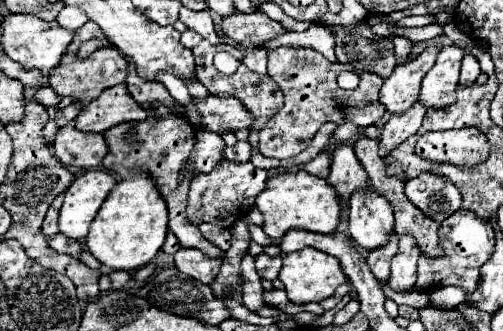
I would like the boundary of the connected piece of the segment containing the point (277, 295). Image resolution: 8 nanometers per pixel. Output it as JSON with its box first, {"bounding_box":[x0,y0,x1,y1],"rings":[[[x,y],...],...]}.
{"bounding_box":[265,289,287,309],"rings":[[[273,289],[273,291],[267,291],[265,293],[265,303],[267,305],[273,305],[273,307],[279,307],[283,309],[283,305],[287,303],[287,293],[285,291],[279,291],[279,289]]]}

